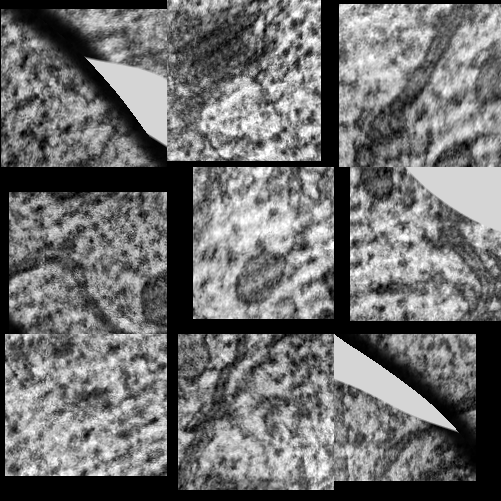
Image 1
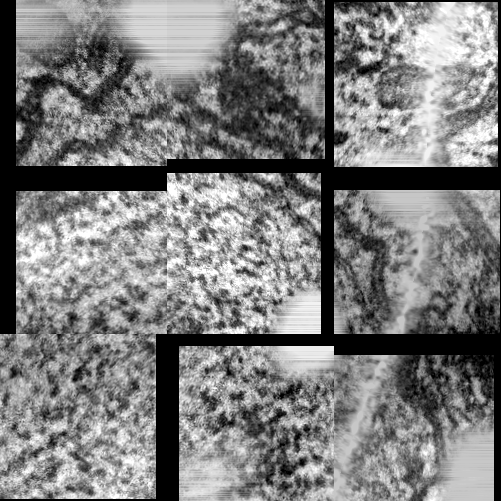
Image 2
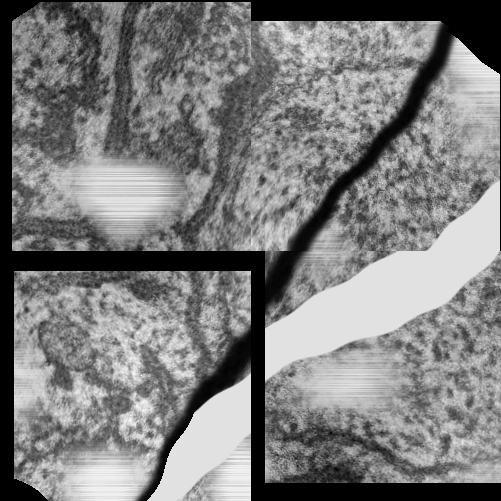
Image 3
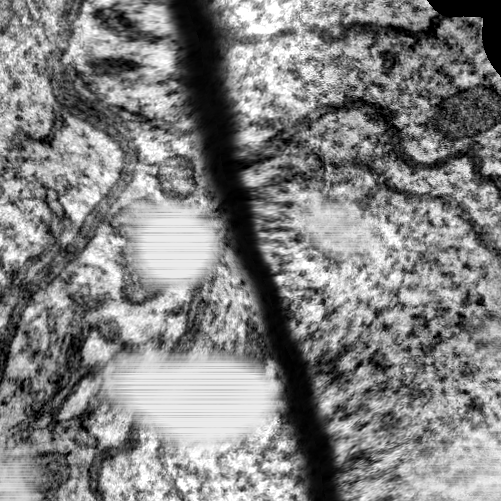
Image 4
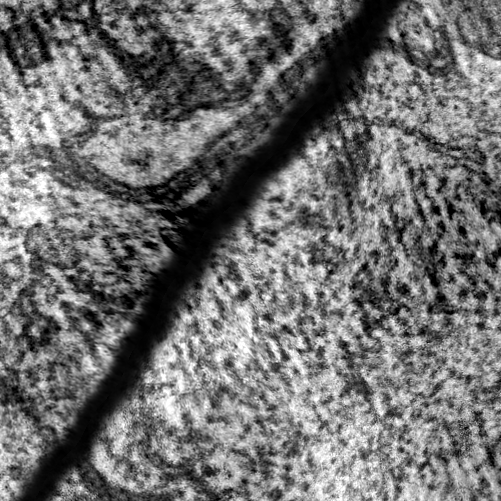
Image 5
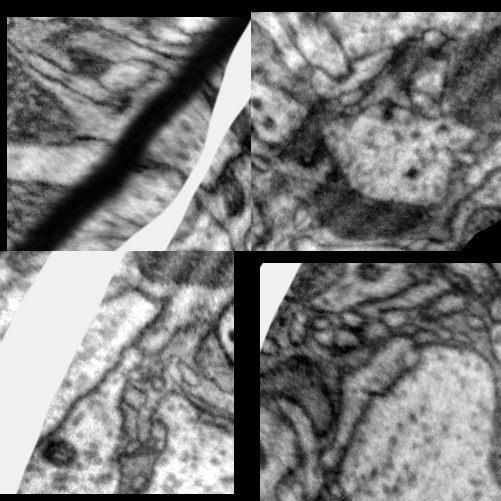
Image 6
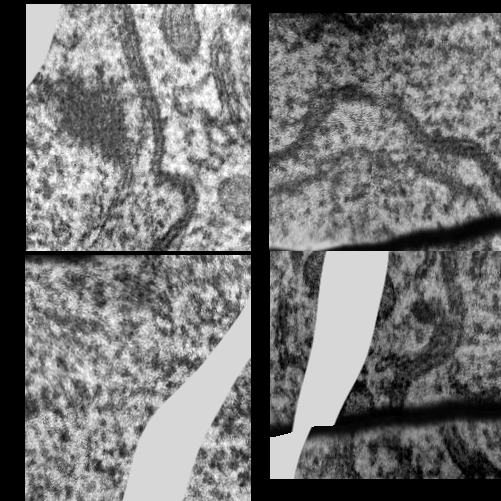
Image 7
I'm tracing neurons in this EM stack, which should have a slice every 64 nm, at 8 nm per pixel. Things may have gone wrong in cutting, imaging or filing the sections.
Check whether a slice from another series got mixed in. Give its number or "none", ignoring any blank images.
6

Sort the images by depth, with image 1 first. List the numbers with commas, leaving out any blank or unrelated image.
1, 7, 4, 5, 3, 2

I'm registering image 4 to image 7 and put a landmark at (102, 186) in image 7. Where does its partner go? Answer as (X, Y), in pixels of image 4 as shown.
(190, 464)

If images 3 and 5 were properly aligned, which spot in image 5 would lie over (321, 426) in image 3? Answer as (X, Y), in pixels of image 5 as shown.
(186, 470)

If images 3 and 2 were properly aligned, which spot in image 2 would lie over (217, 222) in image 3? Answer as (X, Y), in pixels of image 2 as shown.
(357, 275)

